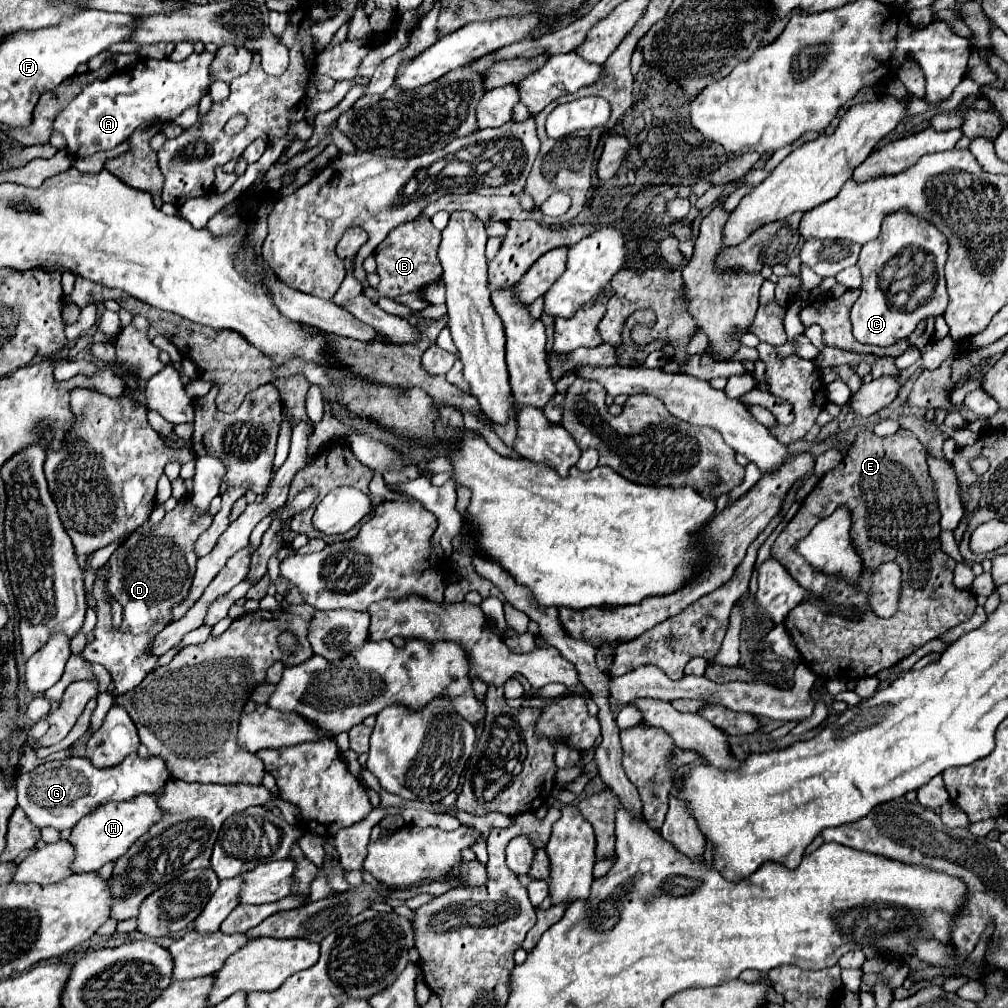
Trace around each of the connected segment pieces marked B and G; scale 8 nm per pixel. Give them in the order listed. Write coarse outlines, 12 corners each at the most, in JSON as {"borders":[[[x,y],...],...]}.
{"borders":[[[419,215],[377,247],[375,297],[397,299],[441,277],[441,231]],[[85,757],[17,777],[39,827],[73,829],[105,803],[159,791],[161,757],[99,769]]]}

